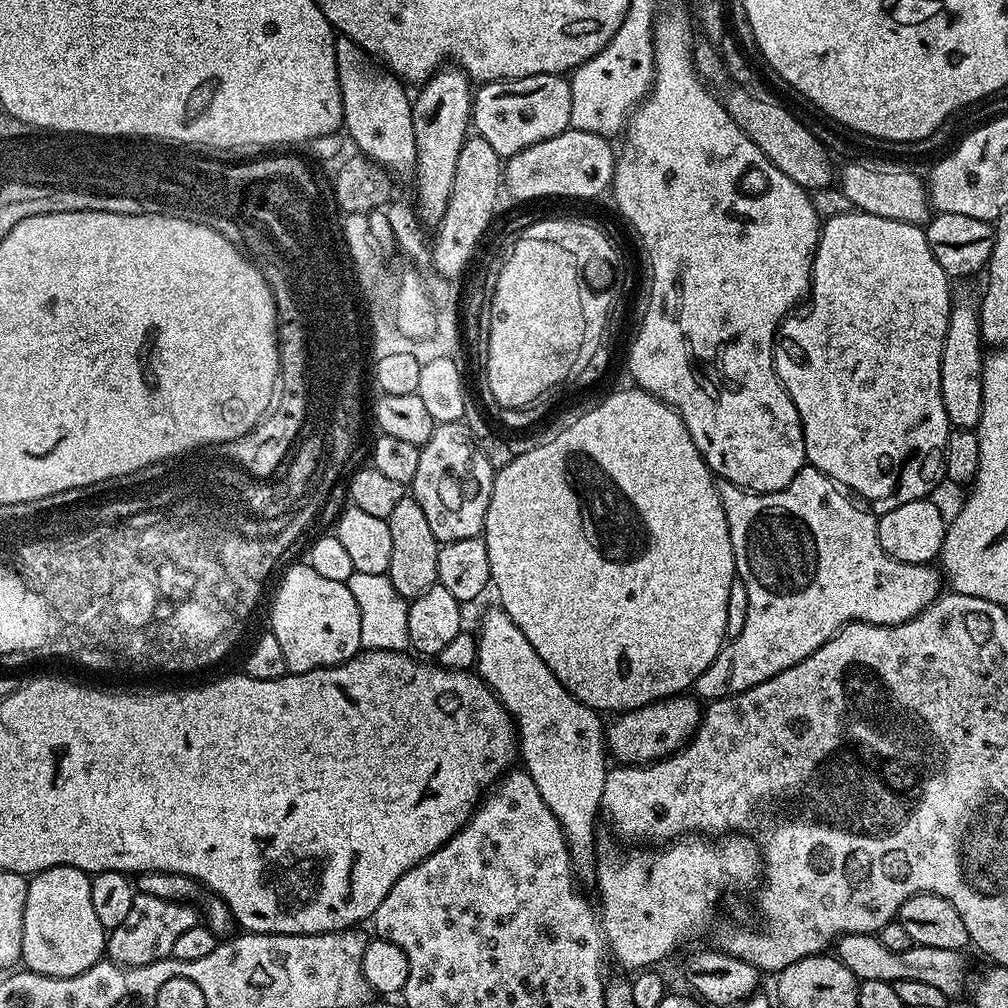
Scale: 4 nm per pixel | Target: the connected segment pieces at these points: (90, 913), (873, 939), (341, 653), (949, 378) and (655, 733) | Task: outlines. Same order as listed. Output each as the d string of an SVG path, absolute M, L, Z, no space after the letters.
M54 866L33 877L28 880L22 922L23 967L50 978L70 978L101 963L106 952L106 930L98 922L90 899L92 876L74 866Z
M850 934L842 936L834 944L835 955L856 975L857 981L877 980L893 984L910 978L914 982L927 982L942 990L950 998L956 998L964 992L964 983L968 980L968 968L964 965L963 955L954 950L934 950L934 946L913 946L910 950L886 950L879 935Z
M307 562L296 564L280 580L272 600L270 630L282 645L289 673L329 668L361 651L362 618L345 582L322 578Z
M957 303L948 320L946 338L942 346L940 363L940 389L942 402L946 406L948 422L952 428L970 428L975 430L982 418L982 341L980 338L980 318L975 307Z
M681 694L669 696L666 700L657 700L654 704L647 704L641 708L635 708L632 712L625 712L606 728L606 748L619 763L622 764L651 764L654 760L660 760L672 752L683 748L692 738L692 733L700 726L702 708L691 695Z

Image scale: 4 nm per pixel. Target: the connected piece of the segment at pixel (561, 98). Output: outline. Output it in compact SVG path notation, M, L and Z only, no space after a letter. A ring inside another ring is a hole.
M534 74L517 80L491 80L475 89L471 127L475 135L494 146L501 158L507 158L567 132L570 102L570 83L563 75Z

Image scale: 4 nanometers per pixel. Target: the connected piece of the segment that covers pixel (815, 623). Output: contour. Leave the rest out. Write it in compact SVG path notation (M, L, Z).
M805 466L801 468L799 474L788 483L787 488L783 488L780 492L749 492L746 488L740 488L737 484L727 482L721 483L719 489L720 504L724 508L726 522L730 530L730 542L734 550L738 584L739 587L740 584L744 587L744 596L748 599L748 609L744 612L744 625L741 626L740 633L733 640L731 637L725 643L719 654L714 658L712 665L696 680L694 692L701 701L711 702L713 700L721 700L727 696L736 696L739 692L750 690L754 686L758 686L762 682L782 674L782 670L790 670L790 666L794 666L806 659L810 654L814 654L814 650L822 647L826 641L835 636L846 624L853 622L862 624L901 624L907 620L913 620L923 608L930 607L936 601L937 596L941 595L941 573L935 567L926 564L903 564L893 556L887 556L884 553L884 547L880 544L877 517L871 511L868 513L863 512L860 508L855 508L847 500L849 497L841 491L835 480L831 480L830 477L825 476L823 472L819 472L814 467Z

